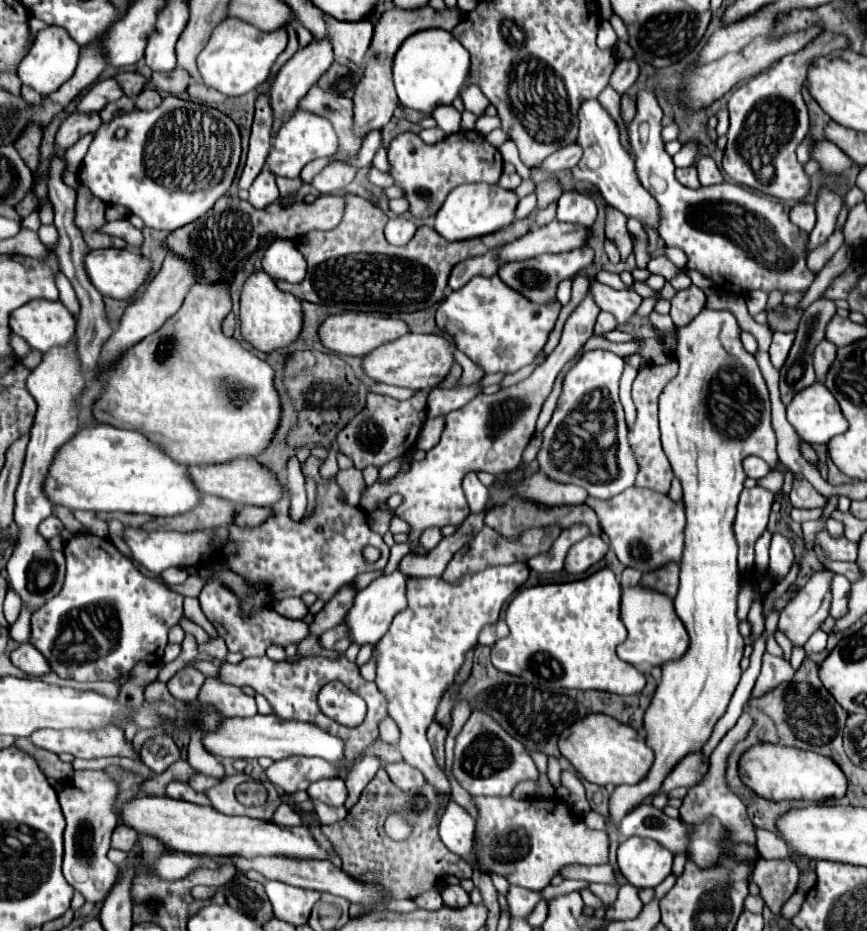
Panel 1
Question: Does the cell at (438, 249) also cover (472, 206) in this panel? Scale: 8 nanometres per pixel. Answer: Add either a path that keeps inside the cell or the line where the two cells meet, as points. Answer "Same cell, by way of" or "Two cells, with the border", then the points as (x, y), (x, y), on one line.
Two cells, with the border (432, 227), (436, 234), (441, 236), (446, 242), (457, 242), (494, 233), (499, 231), (499, 229), (512, 225), (516, 221)

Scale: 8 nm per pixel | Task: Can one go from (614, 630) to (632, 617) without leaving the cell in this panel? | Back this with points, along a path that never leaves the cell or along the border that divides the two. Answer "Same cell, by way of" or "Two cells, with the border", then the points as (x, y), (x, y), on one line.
Two cells, with the border (622, 588), (620, 616), (623, 625), (627, 628), (628, 635), (625, 642), (616, 648), (616, 652), (623, 661), (634, 665), (636, 668), (641, 668)

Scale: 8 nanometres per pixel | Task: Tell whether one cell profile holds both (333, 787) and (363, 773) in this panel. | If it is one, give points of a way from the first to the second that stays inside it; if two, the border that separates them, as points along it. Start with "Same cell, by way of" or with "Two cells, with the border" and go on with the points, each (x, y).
Two cells, with the border (343, 777), (345, 780), (345, 785), (348, 793), (347, 800), (345, 801), (344, 805)

